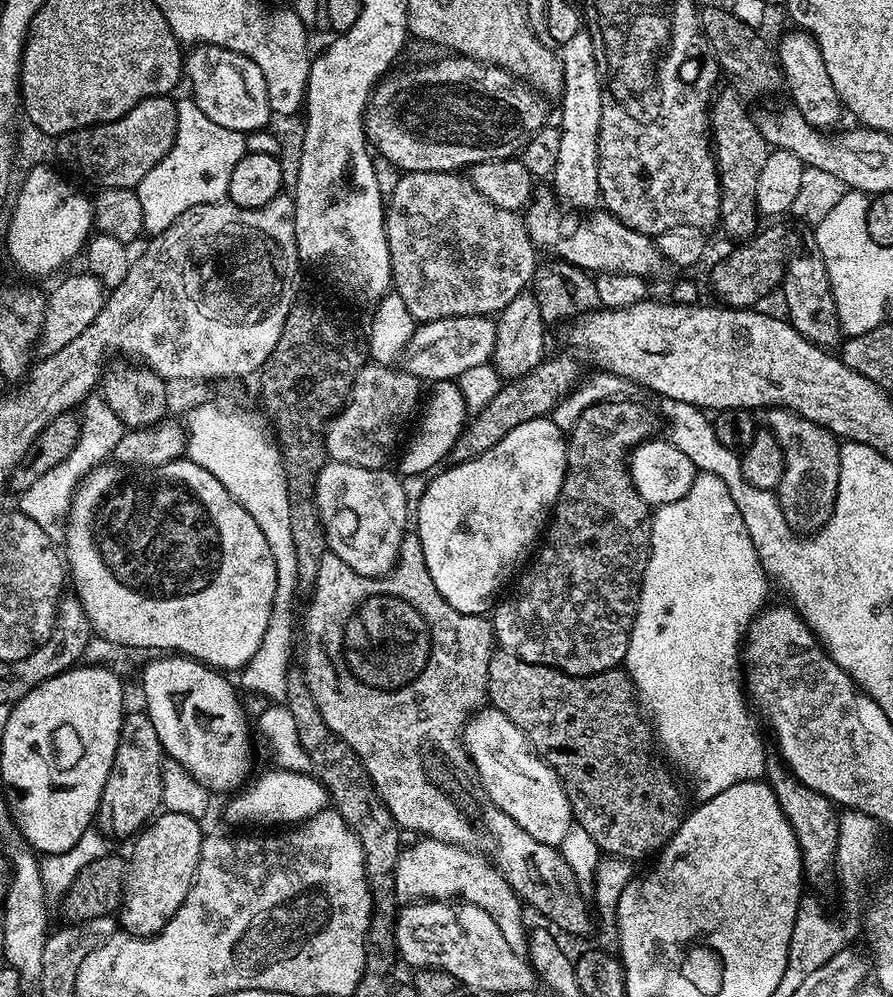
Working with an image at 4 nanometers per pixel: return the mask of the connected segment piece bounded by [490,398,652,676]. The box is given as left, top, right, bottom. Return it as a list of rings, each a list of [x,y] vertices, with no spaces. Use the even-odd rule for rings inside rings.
[[[620,398],[601,400],[599,404],[582,410],[578,422],[574,422],[566,436],[568,465],[547,529],[552,535],[552,548],[548,548],[548,552],[540,552],[544,560],[531,561],[532,569],[524,577],[519,577],[521,580],[516,593],[505,595],[490,612],[492,631],[503,651],[531,664],[545,664],[571,676],[593,676],[623,665],[630,634],[634,630],[635,624],[632,623],[638,613],[640,584],[648,566],[652,542],[650,507],[639,496],[626,460],[620,456],[623,417]]]

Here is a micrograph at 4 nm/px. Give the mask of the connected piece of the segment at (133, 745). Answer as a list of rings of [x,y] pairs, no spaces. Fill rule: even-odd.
[[[129,711],[118,734],[118,750],[114,754],[114,762],[106,778],[106,786],[100,795],[98,809],[99,823],[112,836],[114,834],[131,837],[139,833],[161,811],[164,803],[162,766],[165,759],[166,753],[158,738],[158,730],[154,730],[154,722],[150,722],[147,711]]]

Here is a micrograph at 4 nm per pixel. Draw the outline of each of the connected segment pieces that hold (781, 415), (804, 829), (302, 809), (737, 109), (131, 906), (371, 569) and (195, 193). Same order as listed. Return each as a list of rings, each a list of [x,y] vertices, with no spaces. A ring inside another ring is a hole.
[[[773,407],[770,415],[773,420],[773,424],[770,424],[771,431],[776,433],[778,442],[784,447],[785,461],[791,462],[790,466],[785,467],[780,479],[780,509],[792,529],[800,534],[808,534],[828,520],[836,501],[840,469],[838,440],[824,428],[813,426],[809,420],[786,408]]]
[[[769,763],[766,768],[766,783],[772,787],[778,798],[786,822],[794,830],[800,847],[800,861],[804,863],[804,874],[809,885],[824,884],[834,876],[836,868],[836,846],[838,844],[838,812],[831,800],[827,800],[818,790],[810,790],[796,779],[783,763]]]
[[[275,770],[264,772],[249,788],[244,788],[224,808],[224,816],[232,824],[280,824],[276,826],[295,826],[309,820],[311,816],[325,811],[330,797],[328,791],[315,775],[307,772],[289,772]]]
[[[720,96],[715,97],[710,108],[710,144],[714,149],[716,161],[716,173],[720,176],[720,219],[724,224],[724,232],[728,236],[740,236],[736,238],[748,238],[757,231],[758,211],[755,200],[755,190],[758,185],[759,175],[770,153],[770,145],[755,126],[753,117],[740,105],[741,97]]]
[[[164,810],[135,837],[137,840],[132,848],[132,860],[130,856],[127,861],[124,899],[120,901],[118,909],[118,924],[123,931],[134,937],[151,937],[161,932],[178,906],[182,906],[196,876],[205,838],[200,827],[202,824],[199,820]],[[144,924],[156,924],[156,932],[152,928],[144,928]]]
[[[330,460],[317,471],[314,482],[315,509],[327,549],[364,577],[382,577],[391,572],[410,522],[410,504],[408,508],[404,482],[395,471],[389,470],[385,467],[360,467]]]
[[[177,99],[176,113],[178,130],[174,146],[170,146],[166,158],[162,158],[162,162],[158,162],[158,166],[154,166],[154,170],[150,170],[150,174],[146,174],[134,189],[138,202],[142,202],[142,222],[149,237],[165,232],[179,216],[194,206],[221,203],[228,194],[230,174],[245,154],[245,133],[226,130],[226,126],[210,122],[195,100]]]

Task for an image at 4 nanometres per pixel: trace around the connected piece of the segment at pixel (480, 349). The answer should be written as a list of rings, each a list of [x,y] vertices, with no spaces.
[[[451,316],[441,320],[427,320],[424,323],[417,323],[413,336],[404,350],[402,367],[405,372],[409,372],[421,382],[455,381],[457,378],[462,378],[466,370],[474,370],[474,366],[489,363],[495,342],[496,322],[492,316]]]

